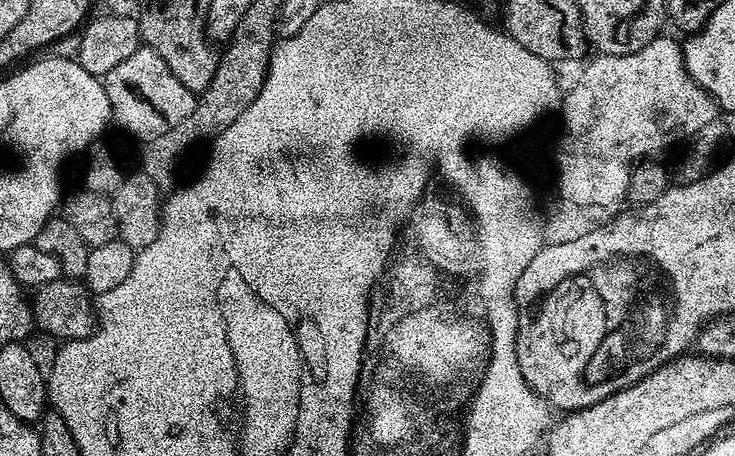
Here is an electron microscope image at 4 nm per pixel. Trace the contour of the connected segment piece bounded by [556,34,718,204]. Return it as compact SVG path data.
M661 34L646 46L642 46L642 50L638 50L634 54L622 54L621 56L606 56L603 54L596 56L594 68L589 69L588 76L585 76L586 84L584 95L580 102L573 103L570 108L570 114L566 114L564 120L564 140L560 140L560 148L556 148L556 164L560 164L560 192L564 192L564 196L568 196L568 200L576 200L576 204L596 204L597 202L607 202L608 200L616 200L616 196L620 196L622 191L622 174L625 166L633 166L634 162L640 162L645 158L655 157L662 153L662 145L670 142L673 146L679 145L679 140L685 142L691 141L694 136L702 130L702 126L718 116L718 105L706 90L702 90L698 86L698 82L694 82L694 78L690 78L690 74L684 68L684 50L679 43L675 44L667 34Z

